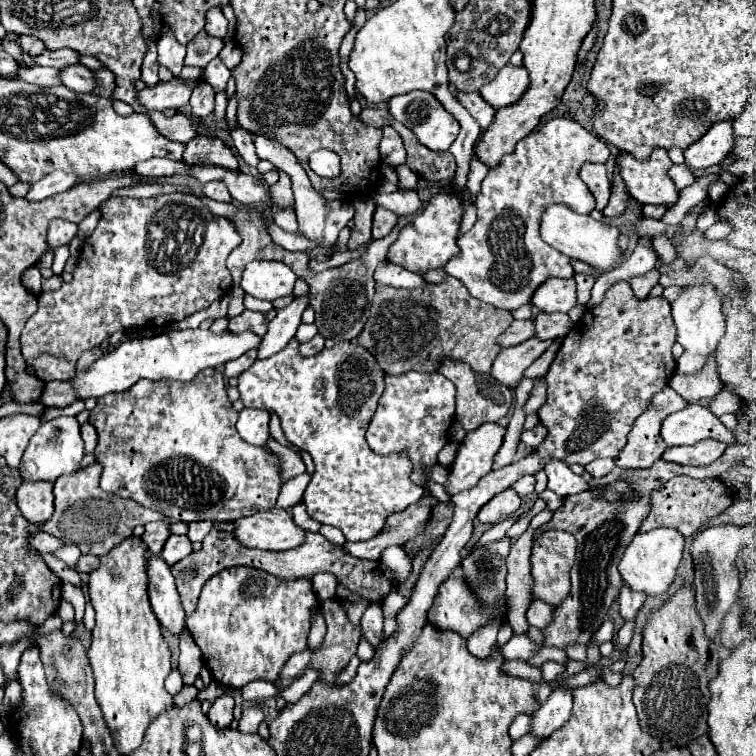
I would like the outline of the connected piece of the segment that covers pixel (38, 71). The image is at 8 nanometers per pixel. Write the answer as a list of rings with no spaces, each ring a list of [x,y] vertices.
[[[28,65],[28,67],[18,67],[18,75],[22,81],[26,83],[34,83],[34,85],[60,85],[60,77],[58,77],[58,69],[52,67],[40,67],[40,65]]]

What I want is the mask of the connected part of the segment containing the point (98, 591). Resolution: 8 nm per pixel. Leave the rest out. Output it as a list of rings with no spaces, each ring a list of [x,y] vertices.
[[[132,535],[102,555],[98,569],[90,571],[88,579],[88,601],[96,611],[96,627],[88,649],[96,679],[96,701],[122,755],[140,747],[148,723],[160,711],[172,707],[172,695],[164,689],[164,679],[172,671],[170,649],[148,601],[146,563],[148,547],[142,537]]]

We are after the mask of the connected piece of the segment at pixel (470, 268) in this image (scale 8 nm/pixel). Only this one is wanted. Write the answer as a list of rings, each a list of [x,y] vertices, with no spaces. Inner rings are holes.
[[[552,119],[540,129],[536,129],[534,133],[530,133],[526,139],[522,139],[516,145],[514,153],[506,155],[502,163],[496,169],[490,169],[488,175],[484,177],[482,189],[476,199],[478,219],[468,233],[456,239],[460,253],[444,265],[444,271],[456,277],[458,281],[462,281],[472,297],[484,303],[490,303],[498,309],[508,309],[508,311],[522,307],[524,303],[530,303],[532,291],[536,291],[536,287],[540,287],[544,279],[574,277],[570,259],[562,255],[560,251],[556,251],[554,247],[548,247],[540,239],[540,233],[538,233],[540,211],[544,211],[544,207],[552,203],[564,203],[568,207],[574,207],[576,213],[590,213],[596,207],[596,201],[594,201],[594,195],[588,191],[588,187],[584,187],[582,179],[578,177],[578,169],[580,169],[580,163],[586,163],[586,161],[606,163],[608,157],[610,157],[608,145],[572,119]]]

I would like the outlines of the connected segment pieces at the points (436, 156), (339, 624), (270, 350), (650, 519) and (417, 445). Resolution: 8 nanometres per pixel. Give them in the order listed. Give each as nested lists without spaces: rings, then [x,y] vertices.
[[[390,117],[390,125],[400,133],[400,137],[404,139],[404,147],[408,153],[408,161],[406,165],[414,171],[414,173],[434,173],[434,179],[452,179],[454,171],[456,171],[456,161],[452,159],[452,155],[448,151],[428,151],[428,147],[416,143],[416,137],[412,135],[412,131],[408,131],[400,121]]]
[[[338,599],[324,601],[322,615],[326,619],[328,633],[324,637],[322,647],[314,651],[310,669],[316,669],[322,681],[326,681],[328,685],[334,685],[338,673],[356,655],[362,631],[358,625],[352,625],[348,621],[346,609]]]
[[[308,295],[302,299],[294,299],[288,307],[276,309],[276,317],[268,323],[268,331],[262,337],[262,343],[258,347],[258,357],[266,359],[280,351],[284,343],[288,343],[300,325],[302,311],[308,307]]]
[[[678,475],[652,493],[652,509],[650,515],[644,519],[640,531],[650,531],[656,527],[672,527],[680,531],[684,537],[690,537],[700,529],[700,523],[704,523],[708,515],[714,515],[716,511],[730,507],[732,501],[734,501],[732,491],[720,479],[692,479]]]
[[[408,371],[402,375],[384,375],[386,389],[378,401],[378,409],[368,425],[366,441],[378,455],[406,453],[412,461],[410,481],[428,493],[428,475],[424,467],[438,465],[438,453],[448,443],[448,429],[454,423],[456,389],[440,373]]]

